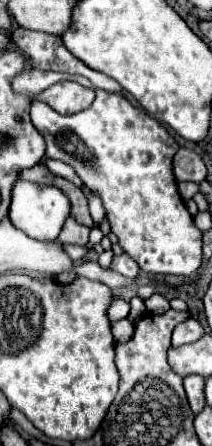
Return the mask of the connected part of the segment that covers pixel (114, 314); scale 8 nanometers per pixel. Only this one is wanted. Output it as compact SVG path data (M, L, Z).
M112 299L112 305L108 309L108 319L110 321L116 321L116 319L122 319L127 317L130 312L130 304L120 299Z

